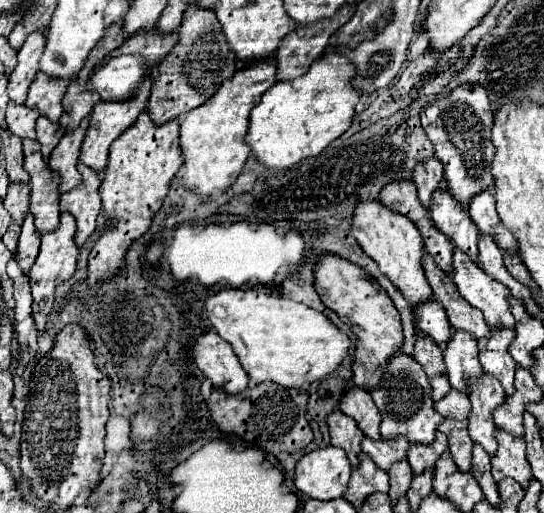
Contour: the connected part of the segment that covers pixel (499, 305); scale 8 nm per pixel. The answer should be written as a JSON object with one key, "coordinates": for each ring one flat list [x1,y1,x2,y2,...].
{"coordinates":[[461,249,453,251,453,281,459,293,473,307,483,311,491,329,515,327,509,305,509,289,503,287,503,283,497,283,493,277,485,275,485,271,481,271,481,267]]}

